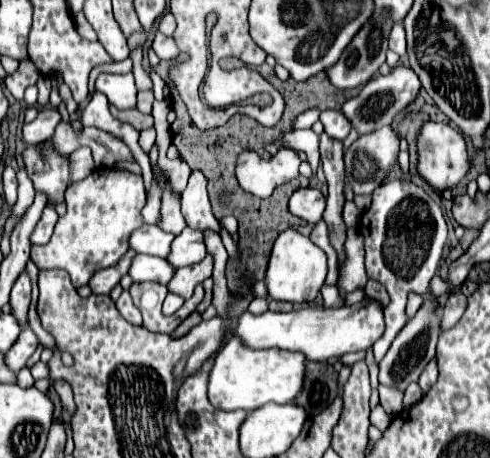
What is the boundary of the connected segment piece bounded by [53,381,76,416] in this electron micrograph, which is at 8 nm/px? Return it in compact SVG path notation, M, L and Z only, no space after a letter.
M56 381L53 384L53 387L57 391L63 405L69 411L69 414L72 416L75 413L76 405L73 399L73 392L70 385L64 381Z

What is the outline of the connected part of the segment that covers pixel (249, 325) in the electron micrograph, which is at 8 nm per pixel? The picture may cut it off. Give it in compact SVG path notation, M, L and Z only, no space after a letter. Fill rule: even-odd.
M363 299L355 305L343 305L339 309L323 309L323 307L303 307L291 313L273 313L267 311L263 315L253 315L245 311L239 315L235 329L231 331L245 347L263 349L263 347L279 347L287 351L299 351L309 361L325 361L329 357L339 357L343 353L355 353L371 347L385 331L383 307L375 299Z

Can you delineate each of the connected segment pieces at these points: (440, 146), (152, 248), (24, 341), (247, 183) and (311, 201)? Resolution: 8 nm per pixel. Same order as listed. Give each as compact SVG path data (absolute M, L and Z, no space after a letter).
M427 121L417 137L417 149L419 149L417 169L425 177L425 181L431 183L439 193L457 185L465 177L469 167L469 151L467 151L467 141L459 129L447 123Z
M141 225L129 235L129 249L133 249L135 253L165 257L171 249L171 239L173 233L167 233L157 225Z
M23 329L19 339L17 339L17 343L5 355L7 357L7 365L17 373L25 365L25 361L35 353L37 345L39 345L37 335L31 329Z
M245 149L237 157L235 175L247 193L269 197L275 187L299 175L299 165L301 159L293 149L279 149L271 159L263 159L255 151Z
M311 187L297 189L291 195L289 211L295 217L305 219L307 223L317 223L317 221L321 221L323 211L325 211L325 197L319 189L311 189Z

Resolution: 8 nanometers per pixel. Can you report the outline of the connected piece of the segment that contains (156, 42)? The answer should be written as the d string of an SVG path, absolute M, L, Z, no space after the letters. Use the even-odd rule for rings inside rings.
M161 31L155 33L155 39L153 39L153 49L157 53L159 59L167 59L167 61L173 61L177 55L179 55L179 49L175 47L175 41L167 35L163 35Z

